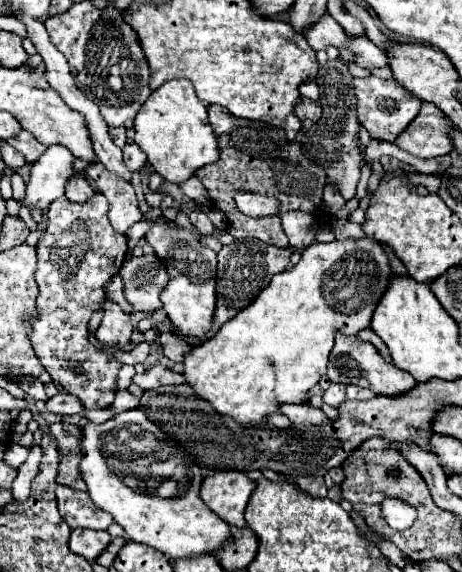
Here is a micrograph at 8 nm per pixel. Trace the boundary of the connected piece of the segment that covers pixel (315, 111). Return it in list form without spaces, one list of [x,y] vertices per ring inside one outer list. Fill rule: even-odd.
[[[302,96],[300,102],[298,102],[296,108],[294,108],[294,114],[300,118],[300,122],[302,122],[302,132],[304,132],[304,130],[308,130],[312,124],[316,124],[316,122],[320,120],[320,116],[322,116],[322,106],[320,106],[318,102]]]

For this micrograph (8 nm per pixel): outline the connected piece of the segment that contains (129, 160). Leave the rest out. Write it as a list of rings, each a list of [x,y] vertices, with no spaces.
[[[126,144],[126,148],[124,148],[124,162],[130,168],[130,172],[138,172],[146,164],[146,154],[144,154],[144,150],[140,146]]]

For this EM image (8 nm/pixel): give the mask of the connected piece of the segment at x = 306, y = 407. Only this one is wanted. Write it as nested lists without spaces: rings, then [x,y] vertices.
[[[310,402],[302,404],[282,404],[280,412],[292,420],[292,424],[318,424],[330,422],[320,408],[314,408]]]

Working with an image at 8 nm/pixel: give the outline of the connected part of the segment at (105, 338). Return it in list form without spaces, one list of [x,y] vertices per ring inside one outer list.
[[[110,298],[104,300],[102,310],[104,310],[104,318],[100,322],[100,328],[96,330],[96,338],[106,346],[130,344],[130,336],[132,336],[130,316],[124,314],[120,310],[120,306],[116,302],[112,302]]]

